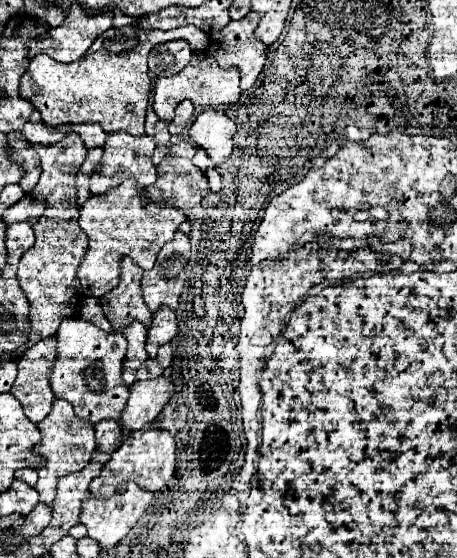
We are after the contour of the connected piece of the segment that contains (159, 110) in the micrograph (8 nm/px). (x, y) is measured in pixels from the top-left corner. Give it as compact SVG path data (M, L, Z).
M194 52L190 64L178 72L172 74L168 78L160 78L154 86L154 112L158 114L160 120L172 120L174 118L174 108L182 102L182 100L192 100L194 106L228 106L238 102L240 98L240 72L236 68L232 70L222 70L216 60L212 56L208 56L208 52Z

